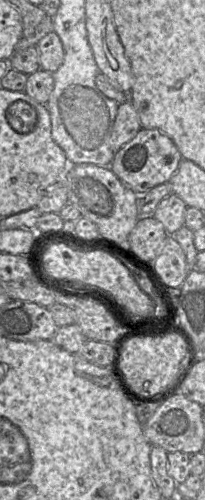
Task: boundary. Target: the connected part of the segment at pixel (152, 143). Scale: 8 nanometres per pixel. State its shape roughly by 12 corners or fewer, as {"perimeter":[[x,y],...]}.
{"perimeter":[[141,128],[109,167],[142,195],[181,160],[167,135]]}

